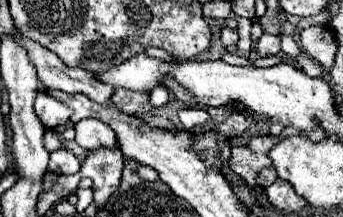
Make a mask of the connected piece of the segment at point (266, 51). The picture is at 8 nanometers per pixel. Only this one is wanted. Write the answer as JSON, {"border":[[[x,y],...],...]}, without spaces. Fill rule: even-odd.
{"border":[[[262,34],[262,38],[258,40],[258,54],[260,56],[276,56],[276,54],[280,54],[280,36]]]}

